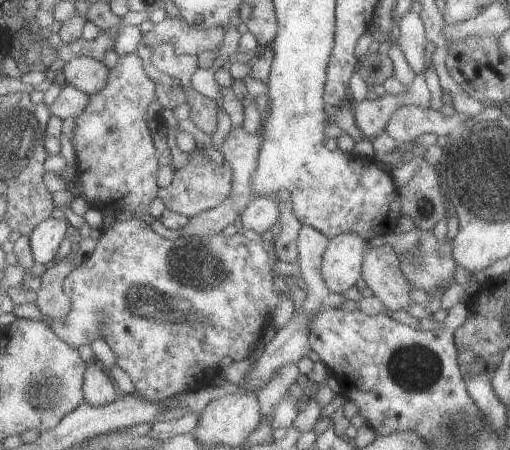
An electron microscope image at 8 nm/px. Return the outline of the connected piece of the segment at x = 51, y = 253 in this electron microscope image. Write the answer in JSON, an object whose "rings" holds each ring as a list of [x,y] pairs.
{"rings":[[[46,219],[31,234],[32,248],[38,263],[49,267],[56,263],[60,249],[67,240],[70,226],[72,225],[67,220]]]}

